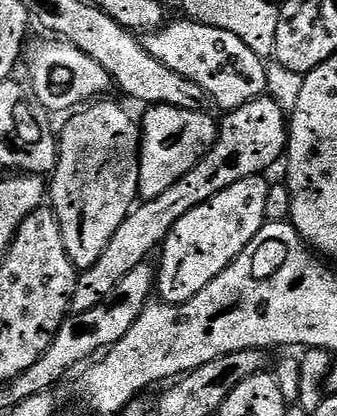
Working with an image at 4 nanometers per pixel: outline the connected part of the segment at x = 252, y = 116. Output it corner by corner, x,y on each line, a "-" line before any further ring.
266,94
239,106
233,112
225,112
217,129
217,140
209,153
195,165
189,173
171,190
163,190
159,198
138,203
129,217
115,230
115,238
107,242
107,250
95,262
93,268
86,268
77,277
75,294
71,305
74,313
86,312
99,306
116,293
119,282
135,270
135,266
146,263
149,255
156,253
164,244
167,234
195,206
206,204
215,194
227,190
235,182
243,182
243,178
251,178
268,173
268,168
277,159
286,155
289,146
289,120
287,113
279,102

